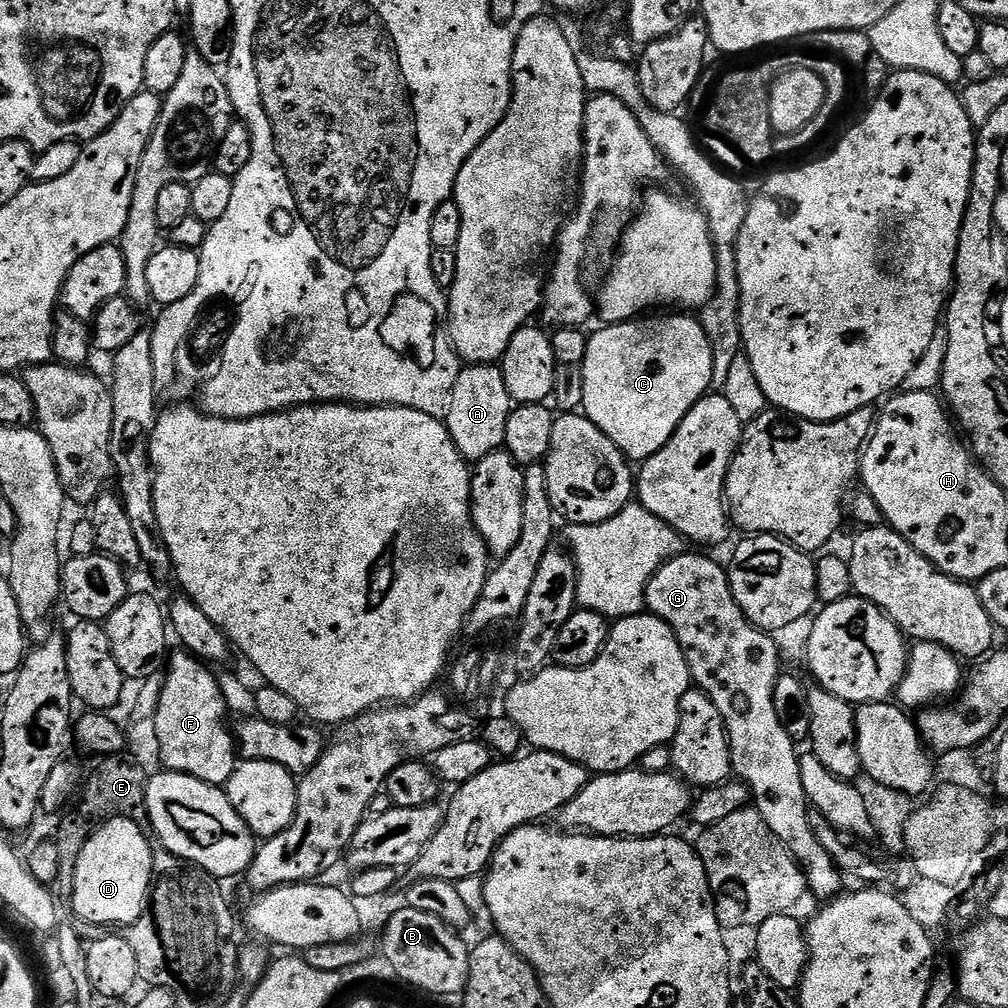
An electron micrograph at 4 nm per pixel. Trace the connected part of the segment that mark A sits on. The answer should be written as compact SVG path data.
M468 364L461 367L454 382L446 423L448 433L461 456L469 462L486 458L486 454L504 448L506 422L514 401L506 390L503 371L496 364Z

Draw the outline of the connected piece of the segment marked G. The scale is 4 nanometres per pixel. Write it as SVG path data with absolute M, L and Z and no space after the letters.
M691 550L668 560L656 571L646 586L644 602L651 615L657 616L666 622L666 626L670 626L670 630L674 630L688 663L689 677L695 687L708 693L714 706L718 706L718 714L722 714L730 742L733 773L748 787L751 803L756 812L762 814L762 822L770 826L772 833L792 851L792 857L804 869L809 893L813 897L816 895L820 902L836 899L841 895L843 888L840 887L846 880L830 854L826 854L826 846L822 846L822 842L814 838L814 830L810 830L810 801L802 786L800 756L796 752L798 744L790 738L790 734L786 734L786 730L782 730L782 722L778 722L778 714L774 710L774 686L782 675L780 648L772 641L775 639L769 633L755 628L744 617L731 592L725 565L720 565L708 556L695 556Z

